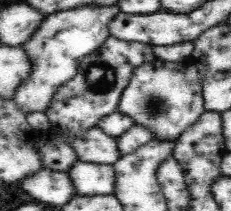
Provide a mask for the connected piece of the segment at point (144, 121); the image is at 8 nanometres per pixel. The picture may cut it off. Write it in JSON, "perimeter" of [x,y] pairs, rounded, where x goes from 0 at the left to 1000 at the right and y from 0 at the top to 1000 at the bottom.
{"perimeter":[[[675,270],[580,327],[511,498],[511,531],[571,555],[589,592],[649,611],[671,659],[732,678],[758,678],[887,526],[870,365],[848,308],[801,284],[740,294]]]}

